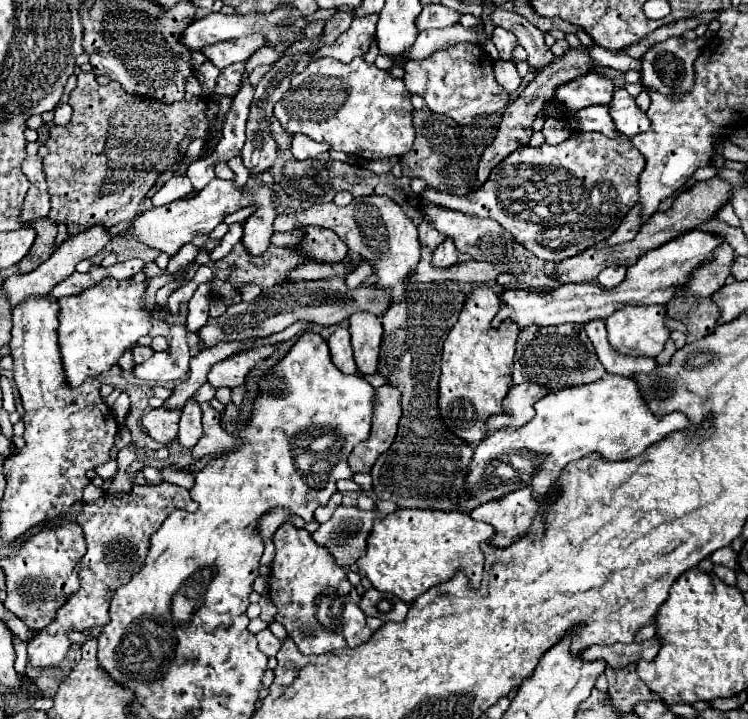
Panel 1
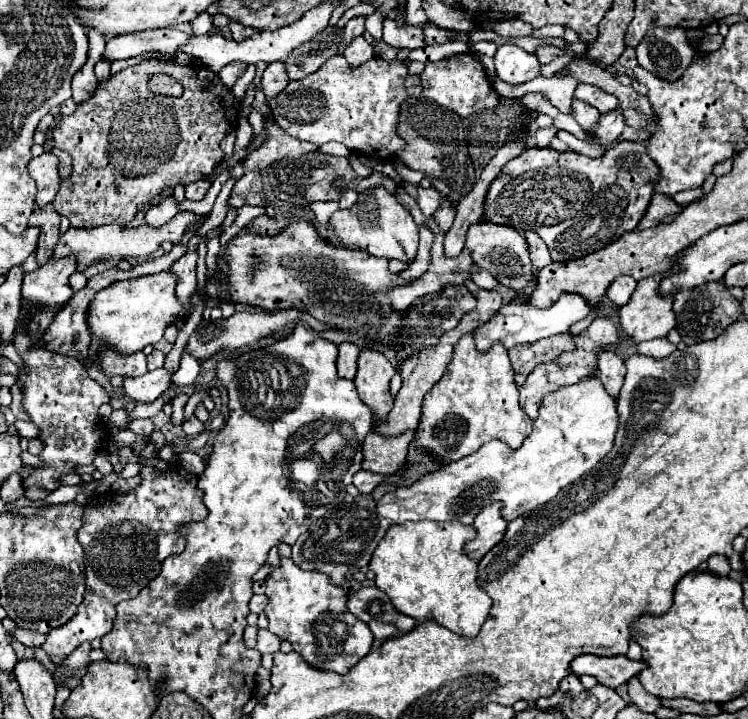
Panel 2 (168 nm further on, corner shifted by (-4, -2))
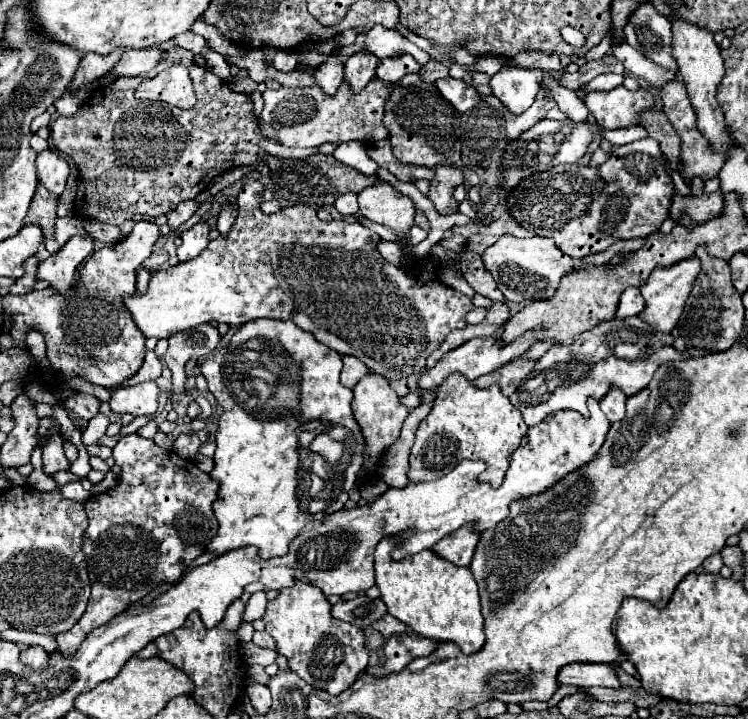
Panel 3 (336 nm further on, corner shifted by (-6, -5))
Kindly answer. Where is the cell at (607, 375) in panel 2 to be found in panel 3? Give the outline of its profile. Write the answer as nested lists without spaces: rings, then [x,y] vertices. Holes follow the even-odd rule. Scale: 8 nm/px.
[[[615,385],[601,399],[601,411],[607,415],[609,421],[619,421],[625,417],[625,399],[627,399],[625,393]]]

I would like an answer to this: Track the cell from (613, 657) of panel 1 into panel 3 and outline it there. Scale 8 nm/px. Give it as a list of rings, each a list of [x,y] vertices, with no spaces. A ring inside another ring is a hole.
[[[595,663],[595,665],[565,665],[559,671],[559,683],[577,685],[577,687],[621,687],[617,671],[613,665]]]

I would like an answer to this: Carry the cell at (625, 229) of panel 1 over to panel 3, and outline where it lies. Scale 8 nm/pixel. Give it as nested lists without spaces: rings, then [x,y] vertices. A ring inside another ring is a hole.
[[[675,193],[671,199],[669,217],[673,221],[681,221],[681,217],[687,215],[689,219],[695,219],[695,223],[703,223],[717,217],[721,209],[723,209],[723,195],[719,193],[705,193],[701,197],[695,195],[683,197]]]

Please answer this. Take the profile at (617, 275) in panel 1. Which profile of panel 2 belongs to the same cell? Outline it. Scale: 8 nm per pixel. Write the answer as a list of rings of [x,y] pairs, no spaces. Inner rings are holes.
[[[621,276],[621,278],[617,278],[617,282],[613,282],[613,284],[609,286],[607,298],[609,298],[613,304],[617,304],[617,306],[625,306],[625,304],[629,302],[633,290],[635,290],[635,284],[637,284],[637,282],[635,282],[633,278]]]

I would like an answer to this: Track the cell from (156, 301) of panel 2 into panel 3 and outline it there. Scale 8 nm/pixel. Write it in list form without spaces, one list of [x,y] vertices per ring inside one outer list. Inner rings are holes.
[[[247,181],[237,197],[237,219],[227,235],[227,239],[223,237],[217,237],[213,239],[207,249],[195,257],[193,261],[187,261],[187,263],[179,263],[175,267],[169,267],[169,269],[163,269],[163,271],[157,271],[151,275],[151,281],[149,281],[149,287],[145,293],[135,293],[135,295],[125,295],[123,297],[123,305],[125,309],[131,313],[135,325],[139,327],[139,331],[145,335],[145,339],[149,337],[155,337],[155,339],[169,339],[171,335],[175,333],[183,333],[187,329],[193,329],[197,325],[203,325],[203,323],[209,323],[209,321],[217,321],[217,323],[225,323],[225,325],[243,325],[247,321],[253,321],[253,319],[259,319],[259,317],[265,317],[265,319],[291,319],[295,321],[301,329],[309,331],[315,335],[317,341],[329,345],[331,349],[335,349],[337,353],[341,355],[355,355],[357,359],[361,359],[373,373],[379,373],[383,377],[387,377],[389,381],[391,379],[405,379],[413,373],[419,373],[423,367],[425,367],[425,359],[443,343],[443,339],[447,337],[447,333],[451,333],[453,329],[463,329],[467,325],[465,321],[465,315],[473,309],[473,303],[471,303],[471,297],[465,297],[463,293],[443,285],[439,279],[437,279],[437,263],[431,259],[431,257],[425,257],[421,261],[417,261],[417,271],[409,273],[409,271],[403,271],[399,267],[393,267],[389,265],[381,253],[377,251],[375,247],[375,241],[379,239],[377,233],[369,231],[367,227],[363,227],[361,223],[345,223],[345,221],[321,221],[317,217],[317,211],[309,205],[293,205],[293,207],[285,207],[273,215],[263,215],[261,209],[259,209],[259,191],[263,189],[261,181]]]

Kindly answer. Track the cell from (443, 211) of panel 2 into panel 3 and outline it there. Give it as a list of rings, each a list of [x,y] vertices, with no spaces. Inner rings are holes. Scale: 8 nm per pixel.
[[[443,165],[435,167],[435,179],[431,181],[427,197],[441,215],[457,213],[459,203],[453,197],[453,187],[457,187],[461,183],[463,183],[463,175],[459,169],[443,167]]]

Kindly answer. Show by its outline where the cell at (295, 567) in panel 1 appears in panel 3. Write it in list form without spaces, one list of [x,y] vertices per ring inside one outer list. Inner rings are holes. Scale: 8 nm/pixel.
[[[295,581],[293,587],[281,589],[279,595],[267,603],[263,621],[265,631],[277,641],[277,651],[289,659],[289,669],[315,689],[327,689],[331,695],[339,695],[351,687],[357,675],[367,667],[369,649],[365,645],[365,633],[355,629],[355,625],[335,621],[335,617],[331,617],[331,603],[319,593],[319,587]]]

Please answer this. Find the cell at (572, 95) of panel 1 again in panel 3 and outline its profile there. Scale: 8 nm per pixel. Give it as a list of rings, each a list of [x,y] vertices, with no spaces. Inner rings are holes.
[[[619,85],[613,91],[587,93],[585,105],[599,125],[605,129],[621,129],[637,123],[639,109],[653,107],[653,95],[645,89],[629,91]]]

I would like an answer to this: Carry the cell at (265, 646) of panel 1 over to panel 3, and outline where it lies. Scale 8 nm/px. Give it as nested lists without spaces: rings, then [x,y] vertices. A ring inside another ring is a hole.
[[[255,631],[255,635],[253,635],[253,643],[259,645],[259,647],[275,649],[275,639],[273,639],[267,631]]]

